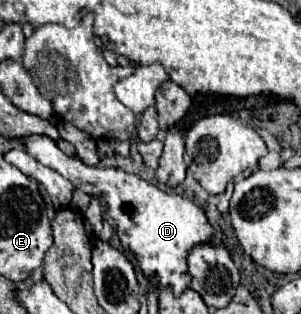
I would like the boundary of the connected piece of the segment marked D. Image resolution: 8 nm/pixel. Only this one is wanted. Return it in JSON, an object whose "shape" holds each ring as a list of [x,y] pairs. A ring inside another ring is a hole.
{"shape":[[[31,134],[25,138],[19,138],[19,142],[37,162],[69,178],[75,188],[81,188],[85,194],[103,198],[107,202],[107,210],[117,224],[121,246],[137,258],[145,278],[153,278],[153,274],[157,274],[159,278],[157,292],[161,292],[163,288],[169,288],[175,296],[179,296],[189,288],[191,284],[191,276],[187,268],[189,250],[193,250],[193,246],[199,246],[199,244],[213,244],[215,230],[209,218],[205,216],[203,208],[199,208],[193,200],[185,196],[161,190],[159,186],[135,174],[127,174],[119,168],[85,166],[79,158],[65,156],[57,148],[55,140],[51,140],[49,136]]]}

